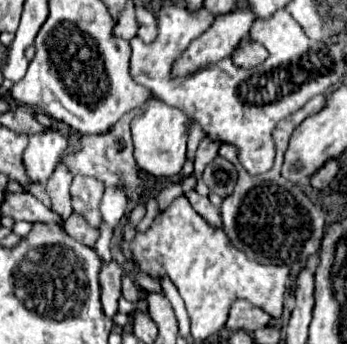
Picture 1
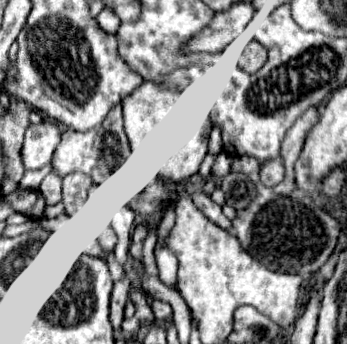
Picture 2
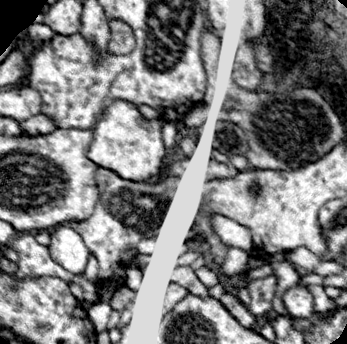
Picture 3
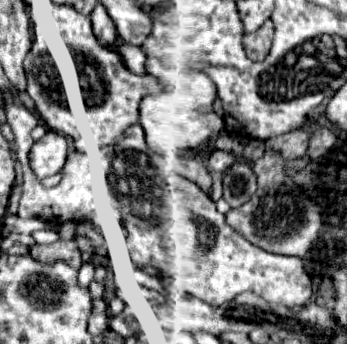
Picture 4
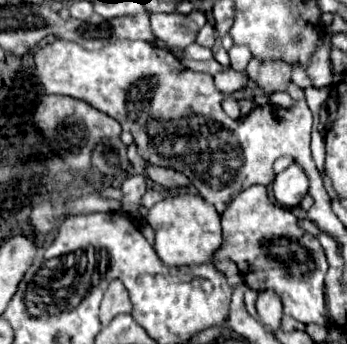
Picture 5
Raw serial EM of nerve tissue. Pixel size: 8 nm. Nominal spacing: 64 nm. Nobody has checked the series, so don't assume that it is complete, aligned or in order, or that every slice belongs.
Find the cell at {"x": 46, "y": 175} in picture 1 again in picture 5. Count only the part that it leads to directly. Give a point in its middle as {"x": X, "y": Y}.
{"x": 289, "y": 186}

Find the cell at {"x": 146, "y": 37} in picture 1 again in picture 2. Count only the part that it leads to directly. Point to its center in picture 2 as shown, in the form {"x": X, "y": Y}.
{"x": 127, "y": 9}

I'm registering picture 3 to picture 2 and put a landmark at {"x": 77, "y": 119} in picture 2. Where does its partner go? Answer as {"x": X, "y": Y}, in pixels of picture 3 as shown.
{"x": 74, "y": 208}

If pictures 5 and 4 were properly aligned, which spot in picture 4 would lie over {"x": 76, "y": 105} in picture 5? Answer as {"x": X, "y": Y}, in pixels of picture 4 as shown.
{"x": 267, "y": 244}

